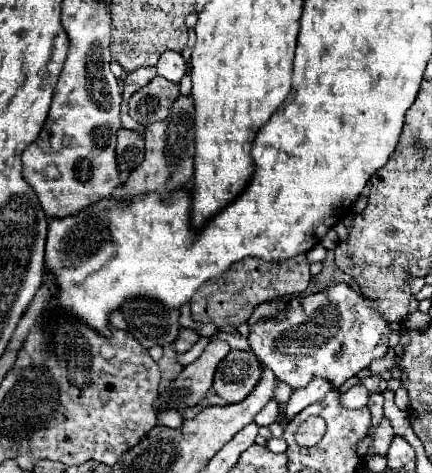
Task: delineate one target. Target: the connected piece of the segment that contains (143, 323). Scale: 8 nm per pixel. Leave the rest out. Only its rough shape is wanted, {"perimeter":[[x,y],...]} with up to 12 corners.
{"perimeter":[[150,297],[120,307],[128,333],[146,349],[172,345],[178,309]]}

